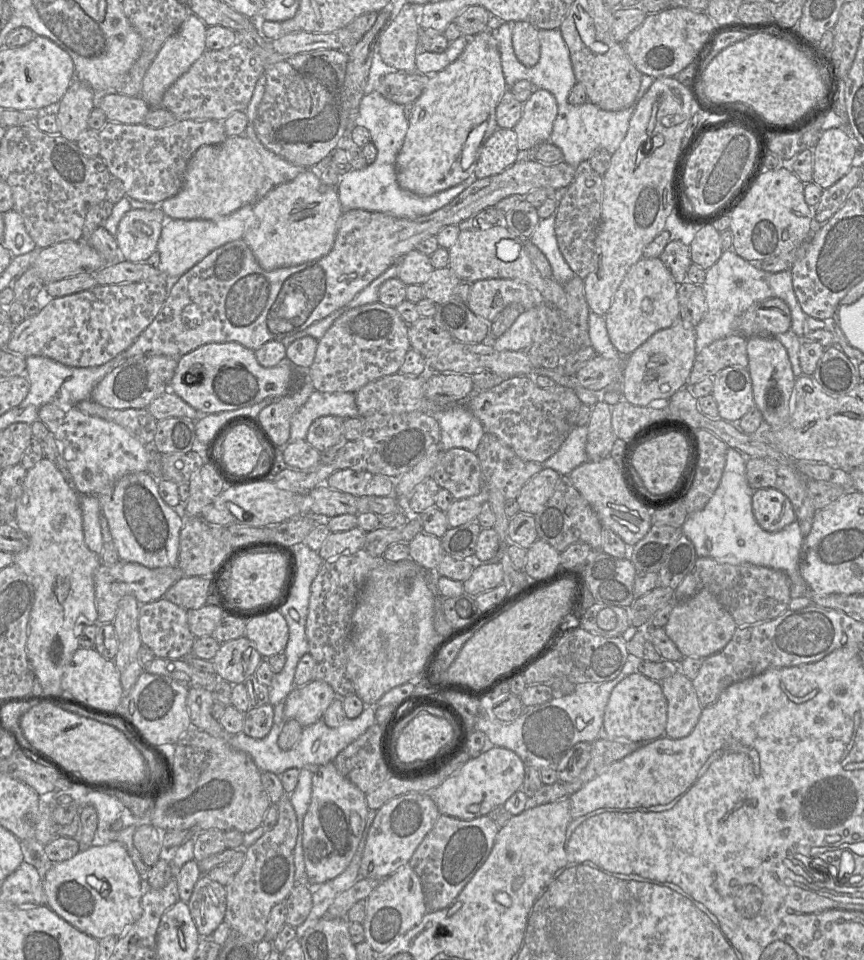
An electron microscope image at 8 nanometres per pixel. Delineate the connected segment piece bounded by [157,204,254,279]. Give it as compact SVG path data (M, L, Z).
M248 204L227 216L212 220L167 220L157 244L160 255L157 268L169 278L178 279L212 251L242 239L253 223L253 215L253 204Z

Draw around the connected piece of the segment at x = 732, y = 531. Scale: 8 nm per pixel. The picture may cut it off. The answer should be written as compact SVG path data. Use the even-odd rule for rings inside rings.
M728 447L721 481L705 507L688 515L682 533L693 543L698 557L713 558L718 563L763 566L783 572L790 581L791 599L808 597L808 584L801 576L799 561L804 537L800 522L794 521L779 532L770 533L757 523L752 510L754 489L746 477L747 457Z

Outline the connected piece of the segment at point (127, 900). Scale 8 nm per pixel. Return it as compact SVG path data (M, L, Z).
M119 841L91 845L68 860L55 863L43 876L46 904L76 929L98 940L107 936L122 936L142 913L143 880L126 847Z

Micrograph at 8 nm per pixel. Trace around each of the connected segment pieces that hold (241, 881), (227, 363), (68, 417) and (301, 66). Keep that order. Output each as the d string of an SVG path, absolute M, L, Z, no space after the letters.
M288 795L276 805L278 821L256 842L245 849L245 860L226 888L226 911L224 921L233 931L258 943L265 938L266 924L273 906L284 901L296 885L294 848L298 827L295 810Z
M236 342L209 343L182 356L178 360L170 391L182 398L197 412L217 414L253 406L269 397L283 397L293 386L293 365L288 360L272 368L263 367L256 359L255 351Z
M45 404L39 410L39 419L58 442L72 483L79 494L108 492L123 475L148 471L152 455L158 453L152 446L146 446L131 436L120 425L83 413L76 406L61 409L54 404Z
M319 49L268 65L263 74L264 94L253 121L253 131L259 142L289 163L305 168L312 168L333 151L348 127L349 101L344 86L347 62L346 51Z

